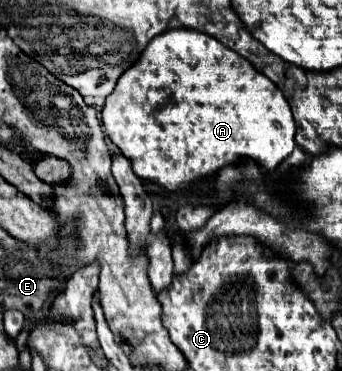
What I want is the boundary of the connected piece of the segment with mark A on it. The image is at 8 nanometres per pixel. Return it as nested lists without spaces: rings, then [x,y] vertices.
[[[168,29],[166,33],[160,33],[158,37],[154,37],[154,41],[150,41],[150,45],[142,51],[142,57],[126,73],[122,73],[122,77],[118,79],[118,85],[114,87],[114,93],[110,93],[110,97],[106,97],[106,103],[102,107],[102,123],[106,127],[106,133],[108,133],[110,141],[116,147],[120,147],[120,151],[132,161],[132,169],[134,169],[134,173],[140,179],[154,181],[156,185],[166,187],[166,189],[182,189],[182,191],[188,191],[192,183],[202,181],[202,179],[214,175],[216,171],[220,171],[228,163],[238,161],[242,157],[250,157],[250,159],[258,161],[264,171],[272,171],[296,147],[296,141],[294,141],[296,125],[294,125],[292,109],[290,109],[284,93],[268,77],[264,77],[262,73],[258,73],[248,59],[244,59],[236,51],[228,49],[226,45],[222,45],[218,39],[210,37],[208,33],[194,31],[194,29]]]

